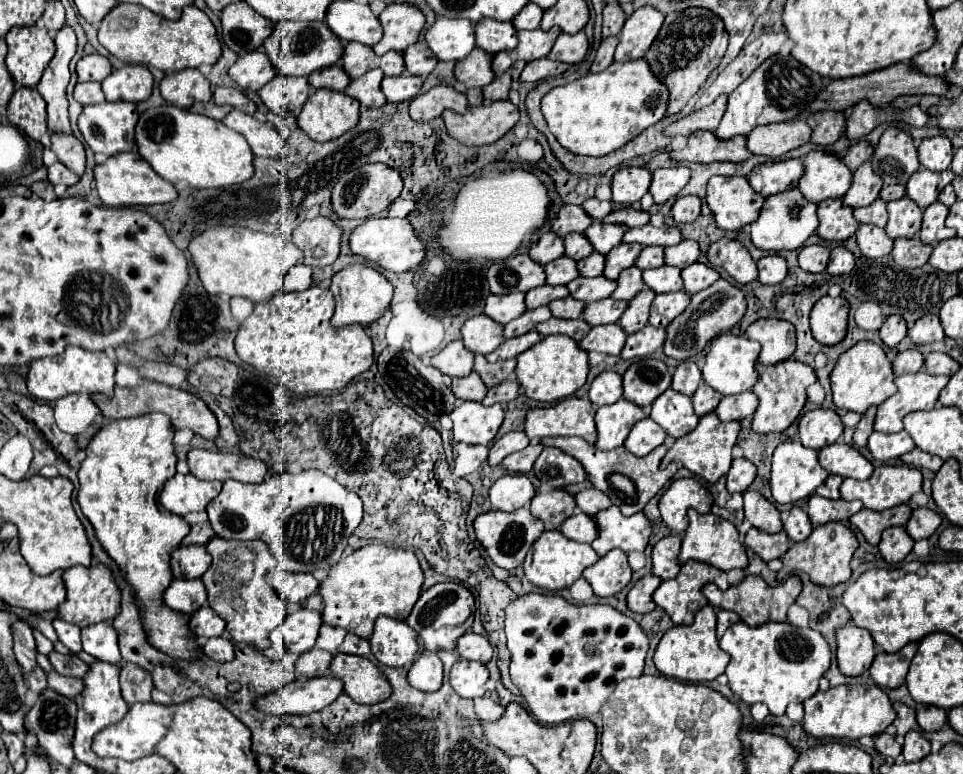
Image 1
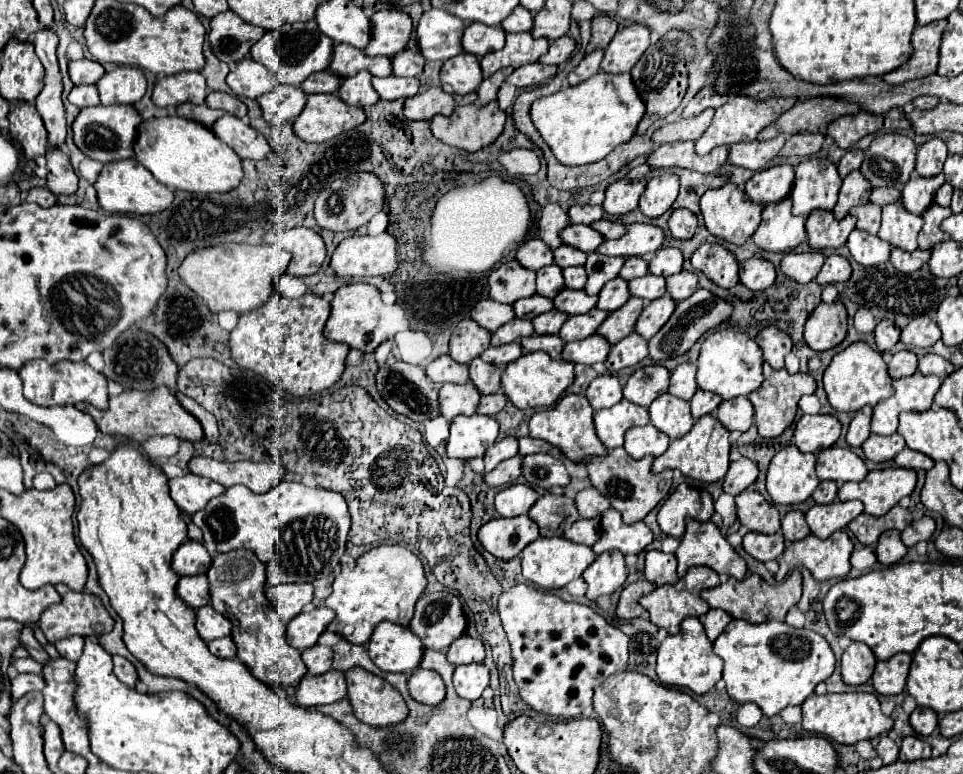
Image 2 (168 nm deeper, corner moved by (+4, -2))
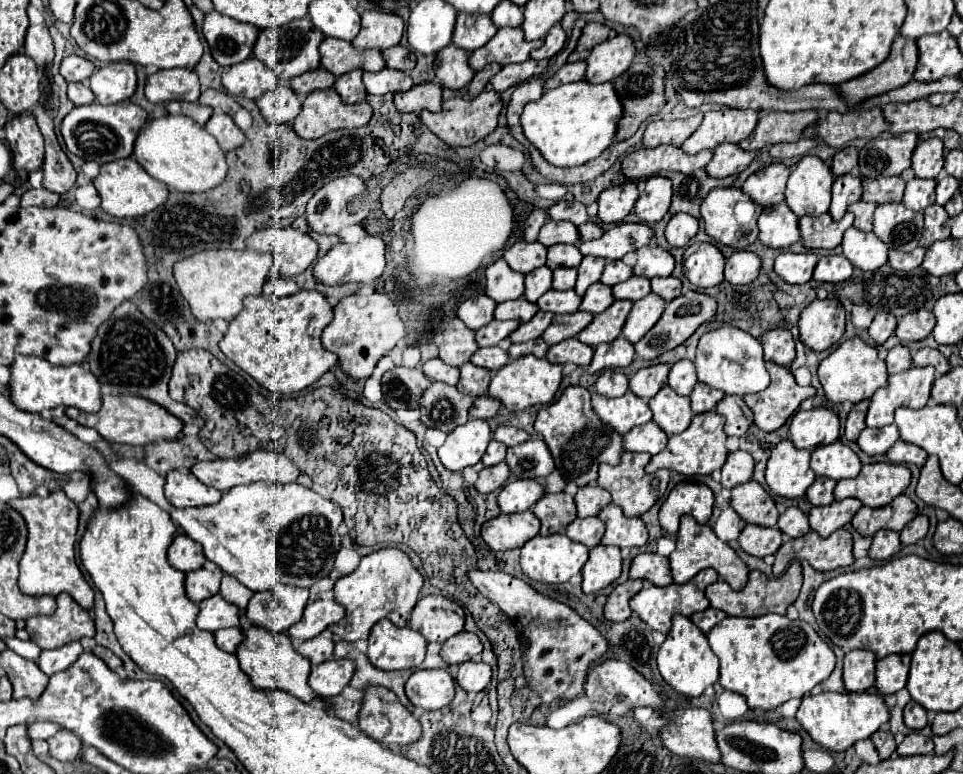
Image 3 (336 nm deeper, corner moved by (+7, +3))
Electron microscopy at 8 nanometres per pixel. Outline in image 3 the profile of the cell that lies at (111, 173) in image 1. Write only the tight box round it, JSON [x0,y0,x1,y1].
[95,157,169,219]

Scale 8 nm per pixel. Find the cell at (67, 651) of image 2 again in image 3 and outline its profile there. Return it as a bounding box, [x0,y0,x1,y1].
[37,641,83,675]

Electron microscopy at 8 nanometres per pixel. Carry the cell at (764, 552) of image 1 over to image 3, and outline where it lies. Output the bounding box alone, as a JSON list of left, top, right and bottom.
[739,525,781,557]

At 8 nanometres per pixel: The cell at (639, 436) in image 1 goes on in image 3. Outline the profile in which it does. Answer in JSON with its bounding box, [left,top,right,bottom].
[623,421,667,455]

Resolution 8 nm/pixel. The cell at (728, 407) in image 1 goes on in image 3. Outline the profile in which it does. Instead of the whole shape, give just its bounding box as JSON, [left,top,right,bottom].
[715,395,753,437]

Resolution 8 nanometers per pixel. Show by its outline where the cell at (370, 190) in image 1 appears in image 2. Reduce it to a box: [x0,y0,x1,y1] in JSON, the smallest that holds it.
[314,172,386,232]

